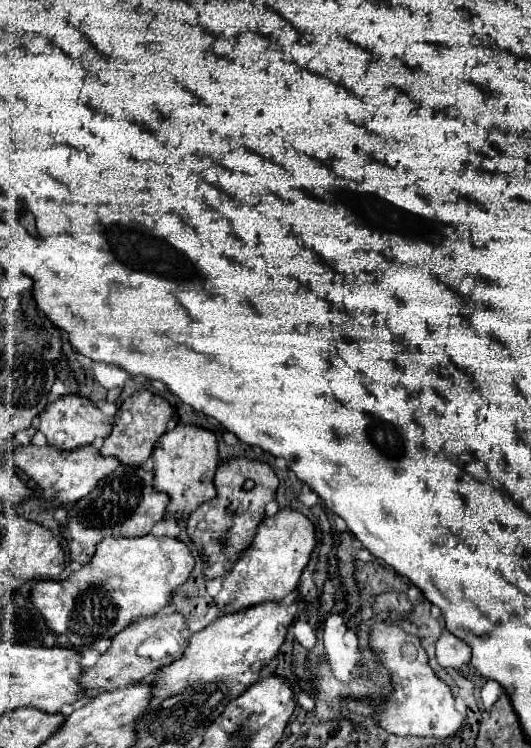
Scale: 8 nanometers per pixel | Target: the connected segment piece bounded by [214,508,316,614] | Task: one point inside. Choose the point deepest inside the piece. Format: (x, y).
(269, 570)

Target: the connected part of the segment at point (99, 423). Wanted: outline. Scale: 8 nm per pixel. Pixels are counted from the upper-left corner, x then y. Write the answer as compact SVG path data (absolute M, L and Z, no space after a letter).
M68 394L58 398L40 414L40 432L46 436L46 442L60 450L76 450L80 446L92 444L96 438L104 438L112 430L112 418L104 416L88 398L78 394Z

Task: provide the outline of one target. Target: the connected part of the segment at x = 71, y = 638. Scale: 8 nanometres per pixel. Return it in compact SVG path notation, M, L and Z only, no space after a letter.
M140 536L140 538L106 538L102 544L96 546L96 552L92 560L82 566L78 572L72 572L66 580L54 582L36 582L30 592L30 600L36 606L36 610L44 616L50 632L58 636L66 636L66 640L78 648L78 646L90 646L98 638L112 638L120 630L124 630L130 622L142 618L142 616L154 616L164 606L168 606L168 600L176 588L180 588L186 578L190 576L194 568L194 558L190 554L190 548L176 540L166 536Z

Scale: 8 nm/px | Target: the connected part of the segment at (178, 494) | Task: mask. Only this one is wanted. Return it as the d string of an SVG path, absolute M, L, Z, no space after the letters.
M176 426L156 442L152 462L154 490L166 492L170 496L170 504L164 512L166 520L174 518L178 522L184 522L200 504L216 498L214 472L218 468L218 442L212 432L196 426Z

